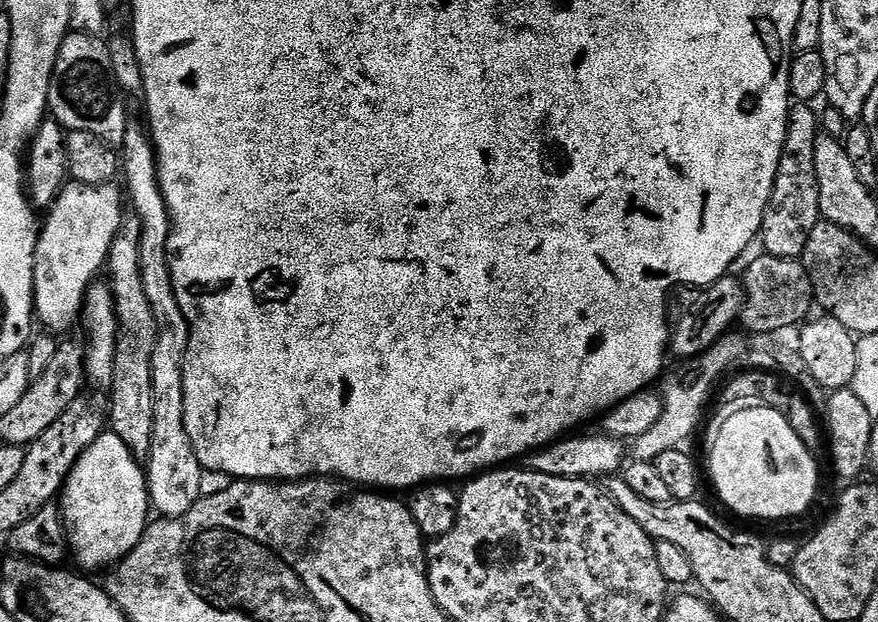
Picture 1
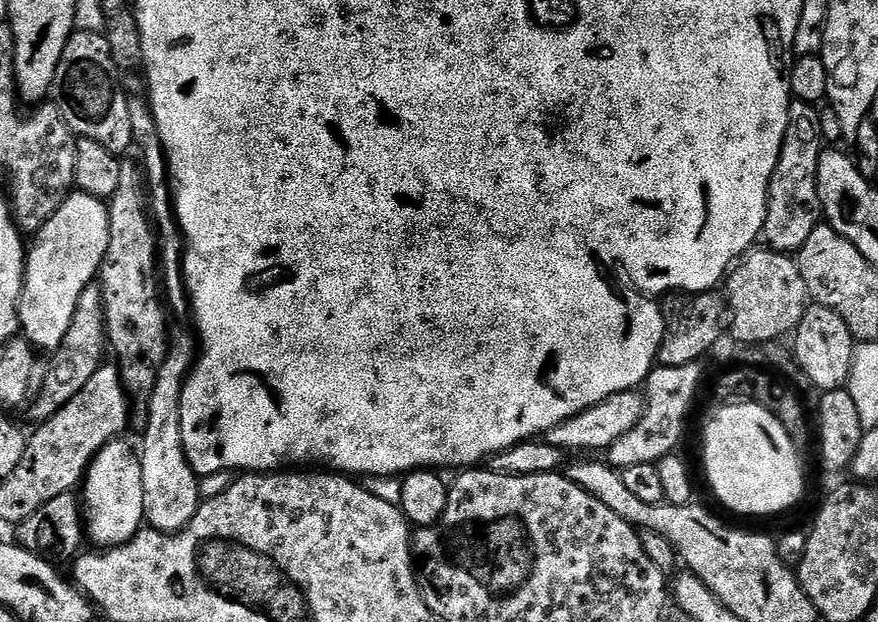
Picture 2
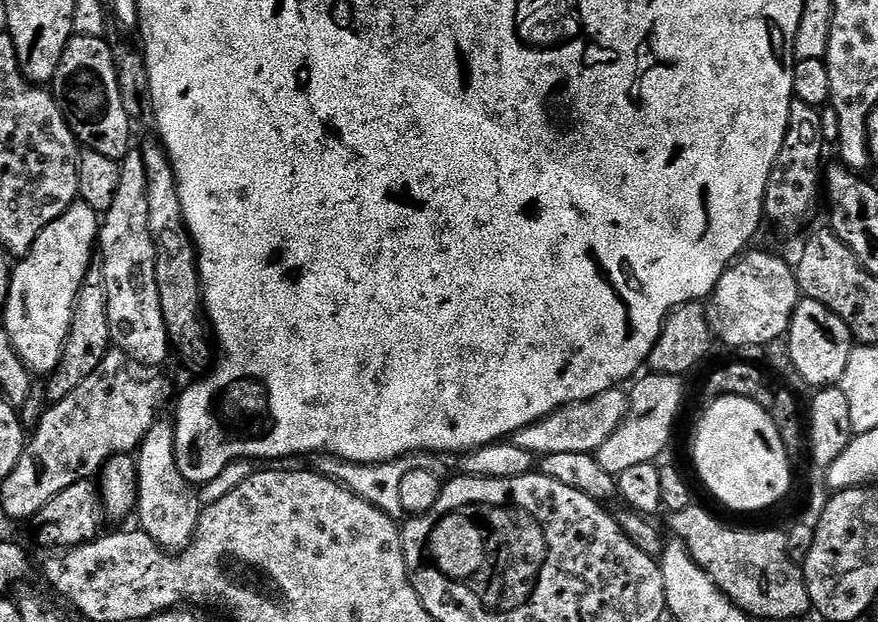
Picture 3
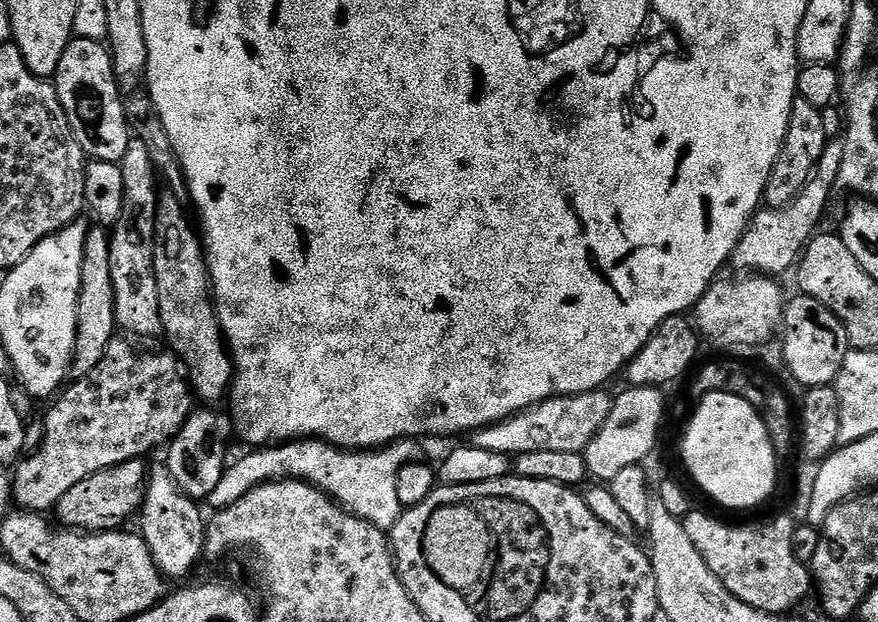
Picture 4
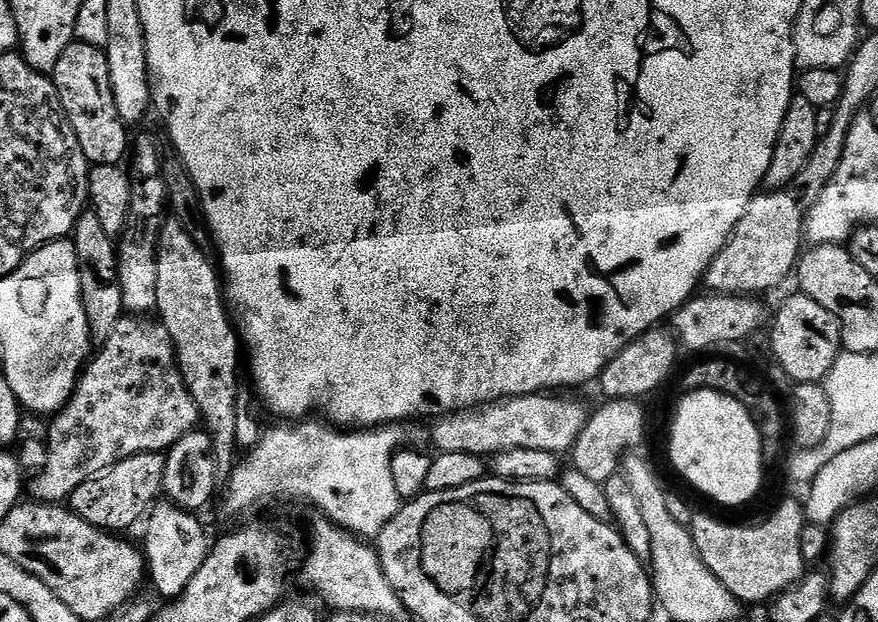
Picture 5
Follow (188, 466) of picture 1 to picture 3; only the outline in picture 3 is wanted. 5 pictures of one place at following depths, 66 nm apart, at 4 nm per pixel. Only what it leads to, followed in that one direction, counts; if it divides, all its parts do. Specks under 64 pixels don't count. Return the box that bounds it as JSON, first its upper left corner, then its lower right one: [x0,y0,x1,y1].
[135,419,202,554]

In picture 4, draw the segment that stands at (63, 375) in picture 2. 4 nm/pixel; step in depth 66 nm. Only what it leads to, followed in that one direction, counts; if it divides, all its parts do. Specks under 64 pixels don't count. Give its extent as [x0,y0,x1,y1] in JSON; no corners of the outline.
[70,226,118,378]

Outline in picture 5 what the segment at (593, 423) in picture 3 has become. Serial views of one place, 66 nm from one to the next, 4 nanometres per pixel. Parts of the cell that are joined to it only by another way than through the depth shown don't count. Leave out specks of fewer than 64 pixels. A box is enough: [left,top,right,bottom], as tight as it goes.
[432,394,590,458]

